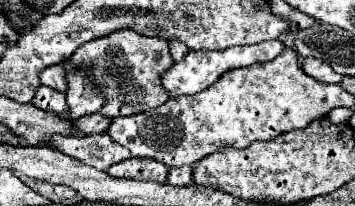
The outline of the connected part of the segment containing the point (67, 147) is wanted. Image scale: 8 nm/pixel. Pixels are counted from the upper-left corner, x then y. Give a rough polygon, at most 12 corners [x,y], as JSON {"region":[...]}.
{"region":[[106,133],[62,137],[52,147],[100,171],[132,157]]}

